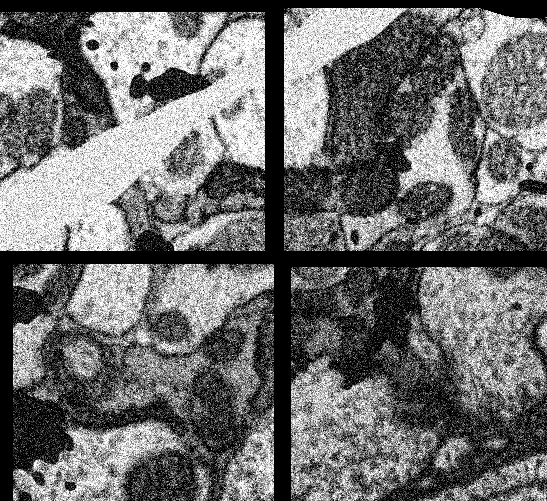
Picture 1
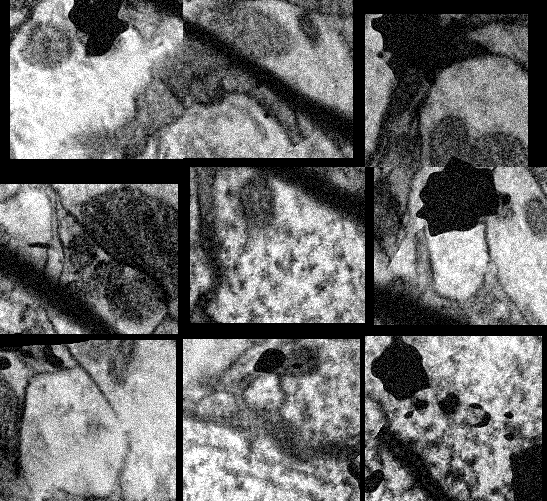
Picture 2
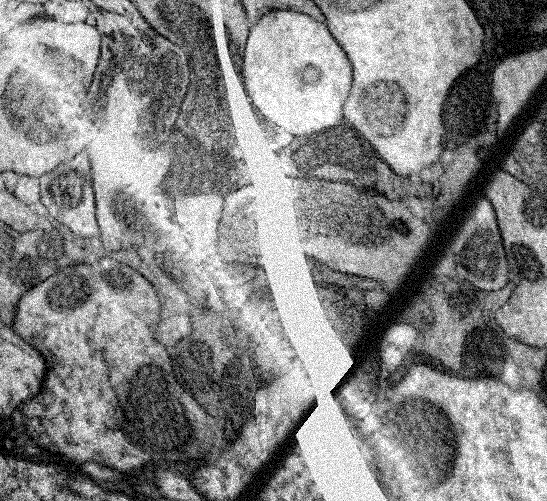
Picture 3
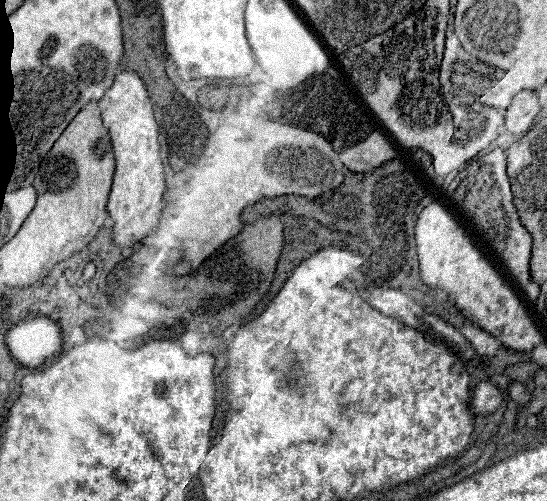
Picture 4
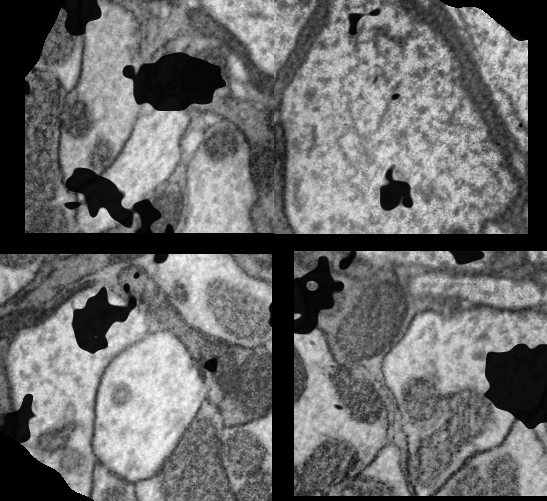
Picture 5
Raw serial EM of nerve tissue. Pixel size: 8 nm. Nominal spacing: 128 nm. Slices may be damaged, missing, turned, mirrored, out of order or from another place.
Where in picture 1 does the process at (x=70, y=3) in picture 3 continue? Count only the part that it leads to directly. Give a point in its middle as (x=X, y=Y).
(x=472, y=29)

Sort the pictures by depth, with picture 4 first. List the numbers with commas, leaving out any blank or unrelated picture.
4, 5, 2, 1, 3

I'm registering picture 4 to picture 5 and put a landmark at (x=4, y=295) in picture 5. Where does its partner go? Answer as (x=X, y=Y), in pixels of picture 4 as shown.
(x=110, y=22)

